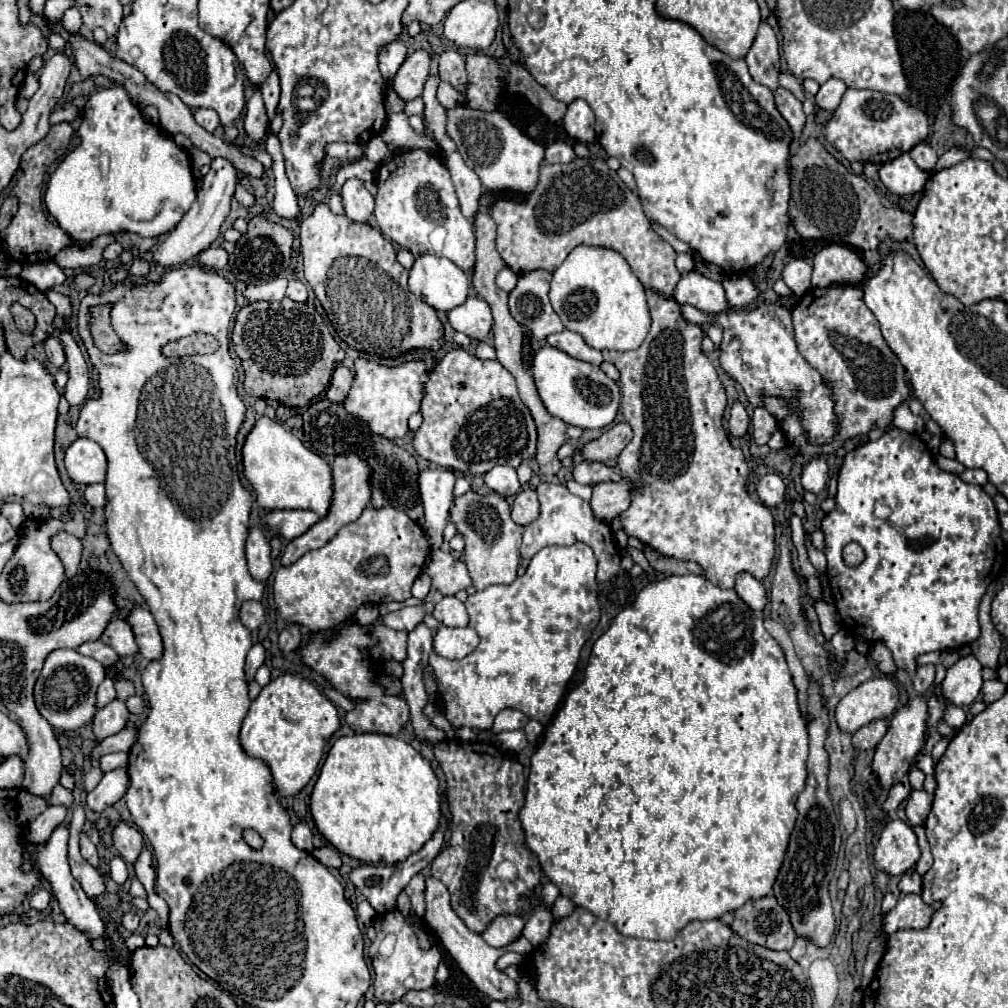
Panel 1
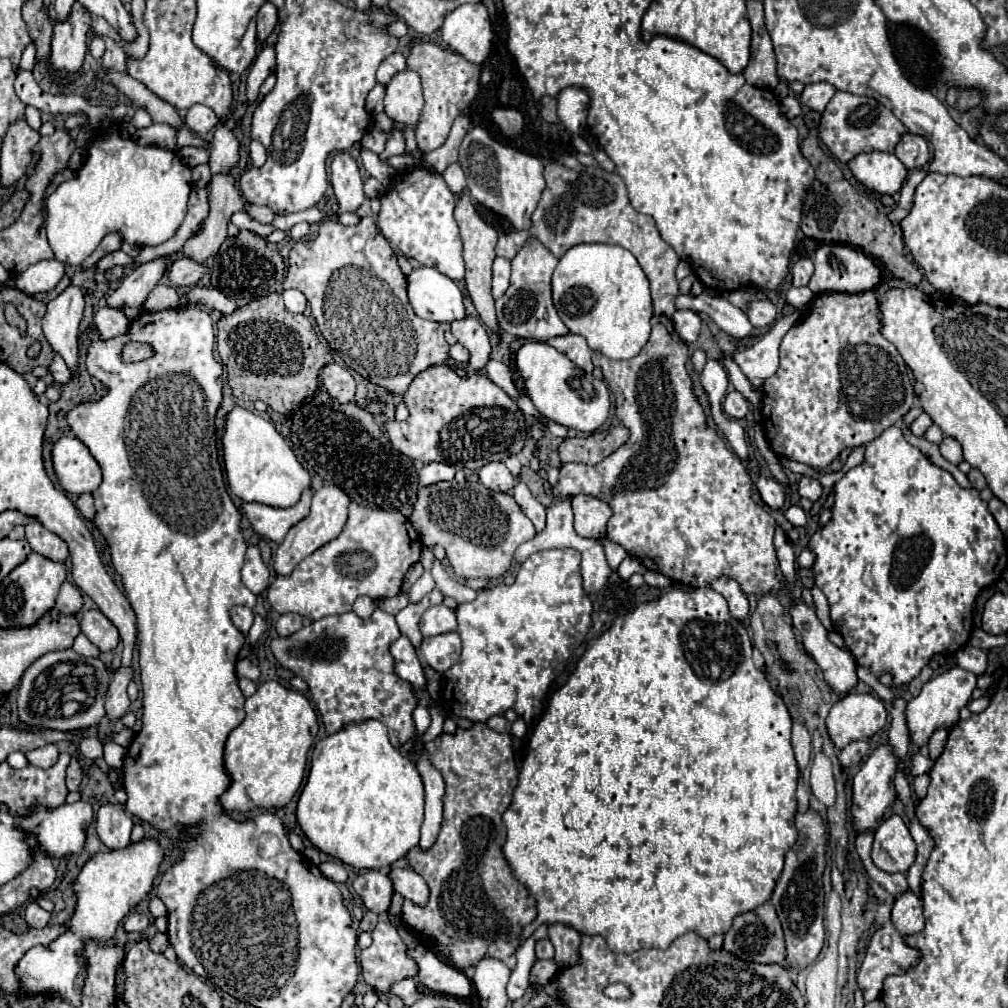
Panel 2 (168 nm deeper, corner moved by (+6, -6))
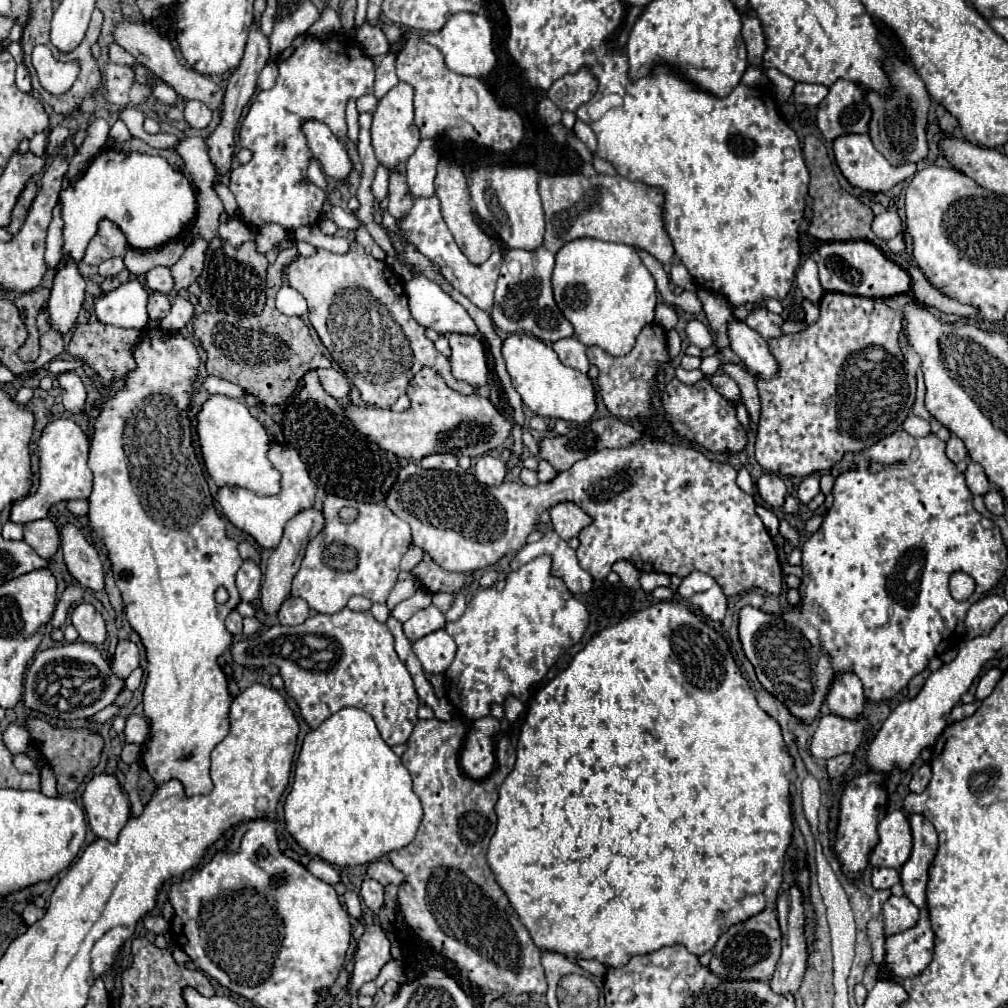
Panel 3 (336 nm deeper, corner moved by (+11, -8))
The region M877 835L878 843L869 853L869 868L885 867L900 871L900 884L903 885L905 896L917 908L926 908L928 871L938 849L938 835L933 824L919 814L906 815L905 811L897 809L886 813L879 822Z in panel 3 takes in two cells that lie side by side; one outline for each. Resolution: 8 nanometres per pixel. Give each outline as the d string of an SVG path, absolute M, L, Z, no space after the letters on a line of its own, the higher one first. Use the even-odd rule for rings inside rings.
M903 810L886 813L877 825L878 843L869 853L868 865L900 871L912 850L912 832L908 815Z
M919 814L908 815L912 832L912 850L905 865L900 868L900 884L904 894L917 906L926 908L928 871L937 853L938 835L933 824Z

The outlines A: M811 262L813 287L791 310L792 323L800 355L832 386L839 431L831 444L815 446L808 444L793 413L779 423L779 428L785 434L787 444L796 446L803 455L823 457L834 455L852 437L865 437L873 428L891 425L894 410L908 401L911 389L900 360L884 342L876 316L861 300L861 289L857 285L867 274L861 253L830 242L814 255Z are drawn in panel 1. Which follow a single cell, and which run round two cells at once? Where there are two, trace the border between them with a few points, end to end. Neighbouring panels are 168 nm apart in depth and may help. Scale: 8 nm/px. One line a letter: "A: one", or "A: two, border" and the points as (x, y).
A: two, border (856, 285), (834, 283), (823, 287), (813, 287)

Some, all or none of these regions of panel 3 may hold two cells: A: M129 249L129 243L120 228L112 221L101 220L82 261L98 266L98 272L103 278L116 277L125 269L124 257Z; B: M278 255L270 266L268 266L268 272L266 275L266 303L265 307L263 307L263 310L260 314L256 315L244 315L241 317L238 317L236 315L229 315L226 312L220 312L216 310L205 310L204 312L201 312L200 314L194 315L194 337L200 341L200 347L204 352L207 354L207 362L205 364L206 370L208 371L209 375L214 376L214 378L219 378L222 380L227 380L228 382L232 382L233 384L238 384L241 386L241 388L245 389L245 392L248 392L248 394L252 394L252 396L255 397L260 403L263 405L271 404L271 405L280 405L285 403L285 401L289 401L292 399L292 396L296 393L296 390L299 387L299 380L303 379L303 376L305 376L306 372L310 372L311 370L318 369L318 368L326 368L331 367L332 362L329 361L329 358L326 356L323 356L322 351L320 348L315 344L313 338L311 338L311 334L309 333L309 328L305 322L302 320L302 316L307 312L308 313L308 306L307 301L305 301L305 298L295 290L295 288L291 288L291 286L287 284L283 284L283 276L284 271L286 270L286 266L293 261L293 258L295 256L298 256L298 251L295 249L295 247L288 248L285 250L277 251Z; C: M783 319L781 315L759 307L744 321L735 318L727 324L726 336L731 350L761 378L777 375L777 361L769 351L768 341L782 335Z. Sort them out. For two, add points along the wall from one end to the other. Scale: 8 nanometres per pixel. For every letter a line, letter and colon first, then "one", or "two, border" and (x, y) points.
A: two, border (123, 257), (109, 257), (98, 267)
B: two, border (283, 284), (275, 294), (275, 306), (286, 315), (300, 317)
C: two, border (743, 321), (756, 330), (768, 340)

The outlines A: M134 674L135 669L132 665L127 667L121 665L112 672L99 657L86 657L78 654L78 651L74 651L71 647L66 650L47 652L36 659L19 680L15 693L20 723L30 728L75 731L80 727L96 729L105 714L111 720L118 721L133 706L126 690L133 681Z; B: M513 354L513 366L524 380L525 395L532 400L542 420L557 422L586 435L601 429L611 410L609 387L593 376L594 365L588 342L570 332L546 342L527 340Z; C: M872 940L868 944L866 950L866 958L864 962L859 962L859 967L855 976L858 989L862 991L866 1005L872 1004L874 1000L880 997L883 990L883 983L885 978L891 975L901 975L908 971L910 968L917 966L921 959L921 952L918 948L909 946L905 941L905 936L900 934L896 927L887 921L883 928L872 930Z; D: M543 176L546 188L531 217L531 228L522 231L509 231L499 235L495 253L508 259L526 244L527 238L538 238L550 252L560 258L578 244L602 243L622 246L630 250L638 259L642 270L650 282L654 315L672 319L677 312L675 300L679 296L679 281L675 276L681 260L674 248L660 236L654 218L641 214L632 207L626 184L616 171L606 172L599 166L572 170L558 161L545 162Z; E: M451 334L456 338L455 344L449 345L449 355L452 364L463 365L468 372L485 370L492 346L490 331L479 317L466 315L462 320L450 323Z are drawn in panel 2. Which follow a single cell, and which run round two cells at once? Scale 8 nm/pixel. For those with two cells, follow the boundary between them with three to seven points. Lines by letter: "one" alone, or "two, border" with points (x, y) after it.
A: two, border (112, 672), (104, 699), (106, 713)
B: two, border (545, 343), (555, 347), (579, 367), (592, 373)
C: one
D: one
E: two, border (456, 341), (468, 352), (466, 365)

